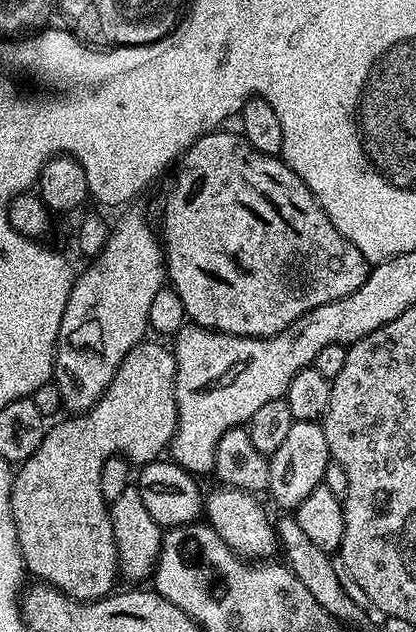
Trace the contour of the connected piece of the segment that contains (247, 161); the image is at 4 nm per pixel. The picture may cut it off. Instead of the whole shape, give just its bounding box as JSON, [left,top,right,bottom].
[159,130,371,339]

